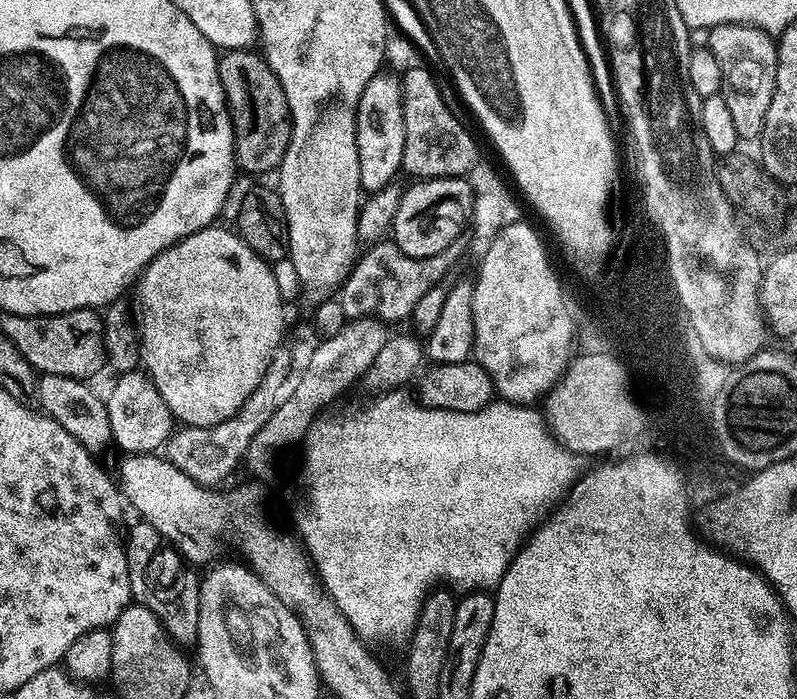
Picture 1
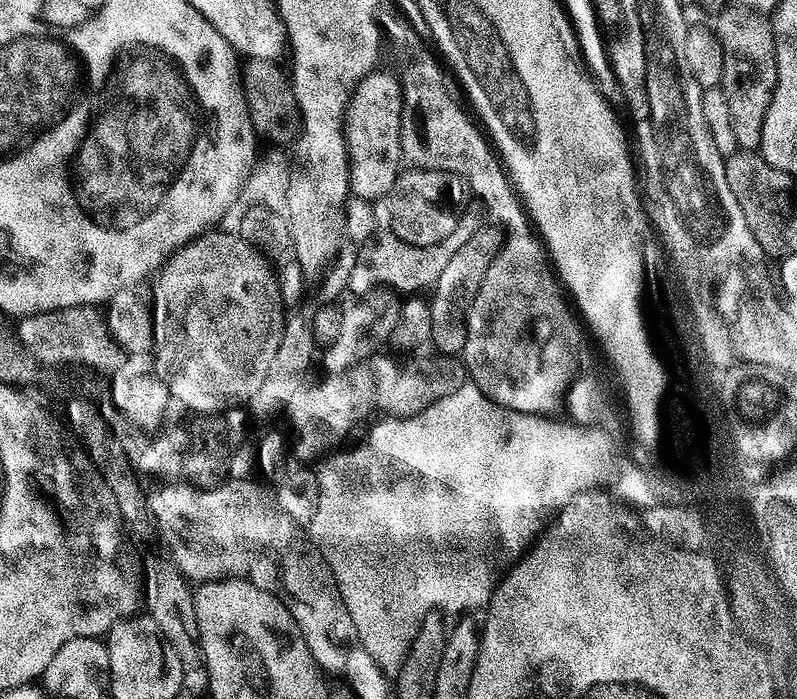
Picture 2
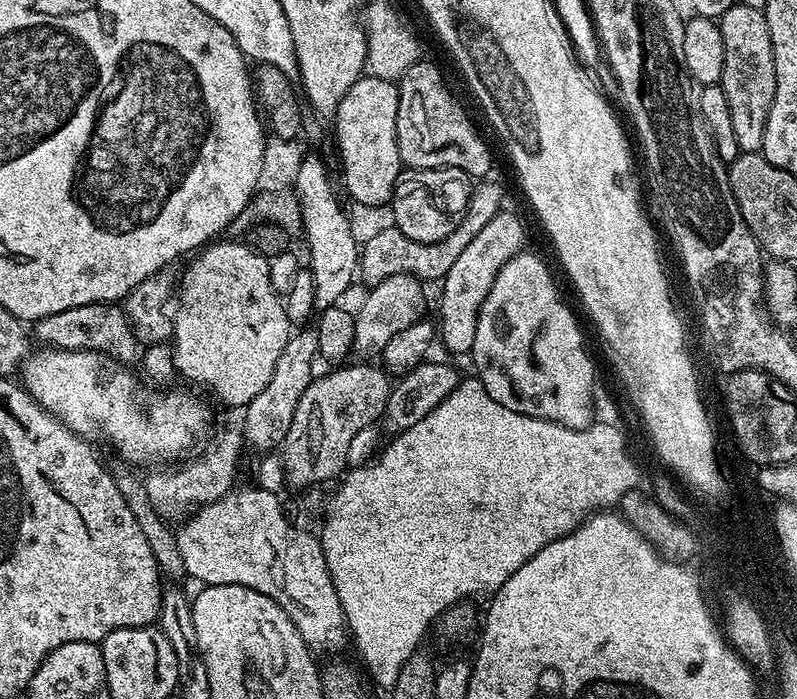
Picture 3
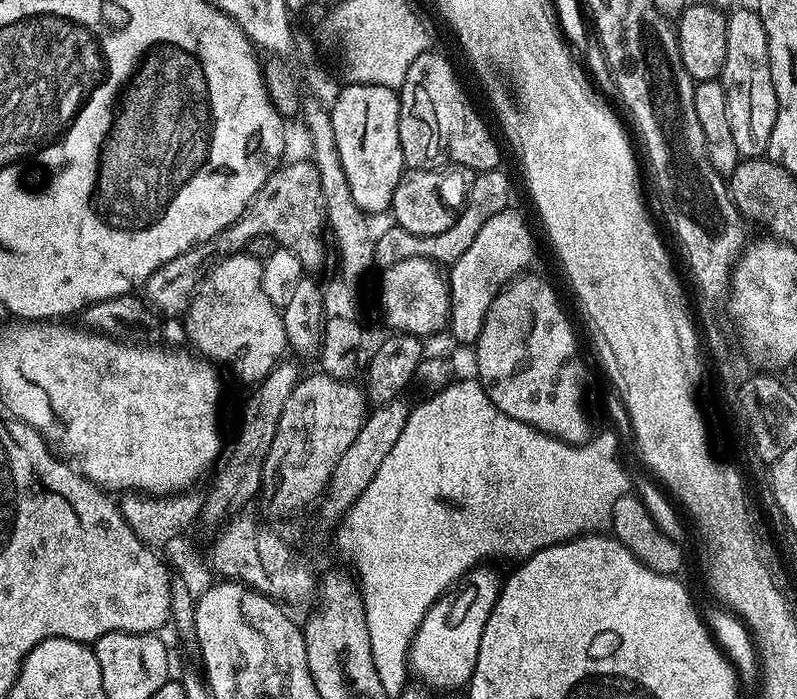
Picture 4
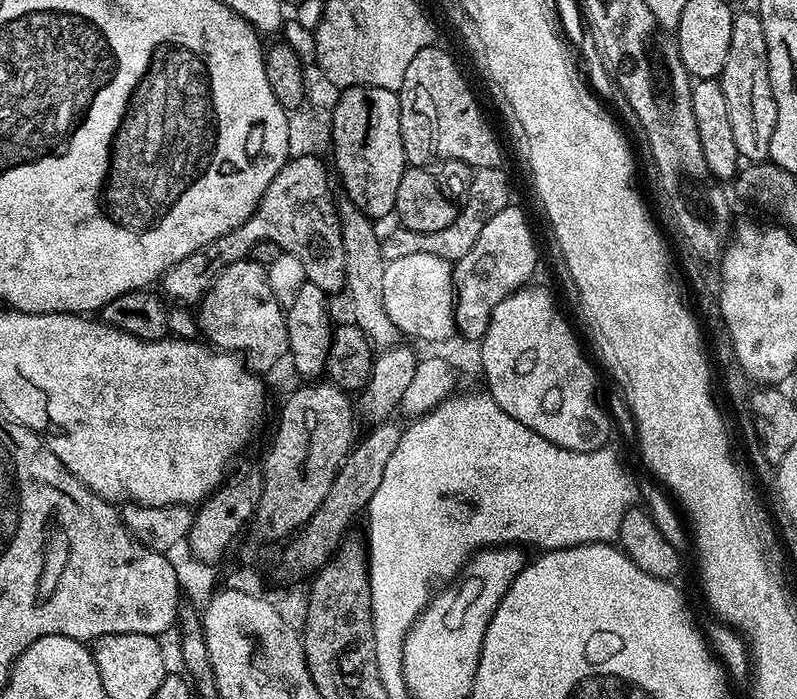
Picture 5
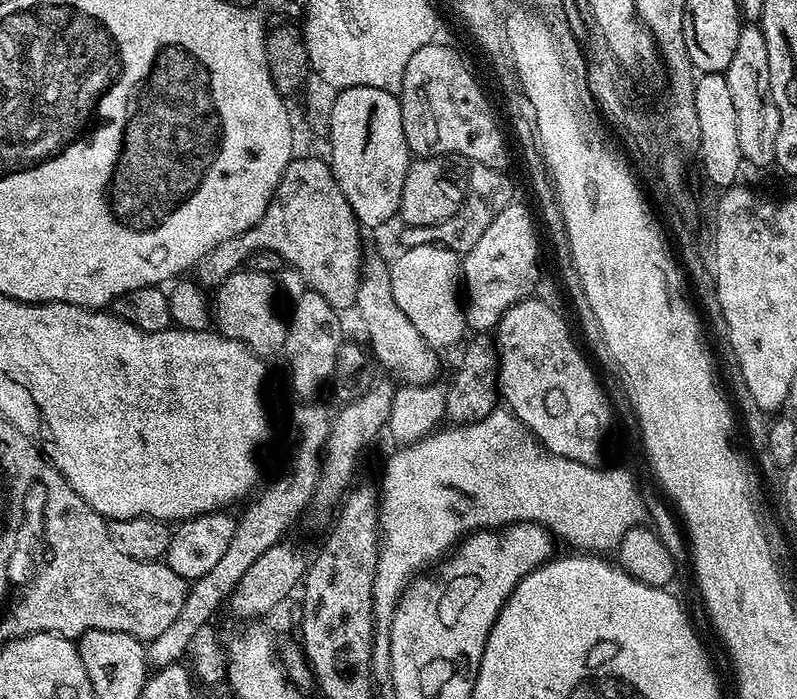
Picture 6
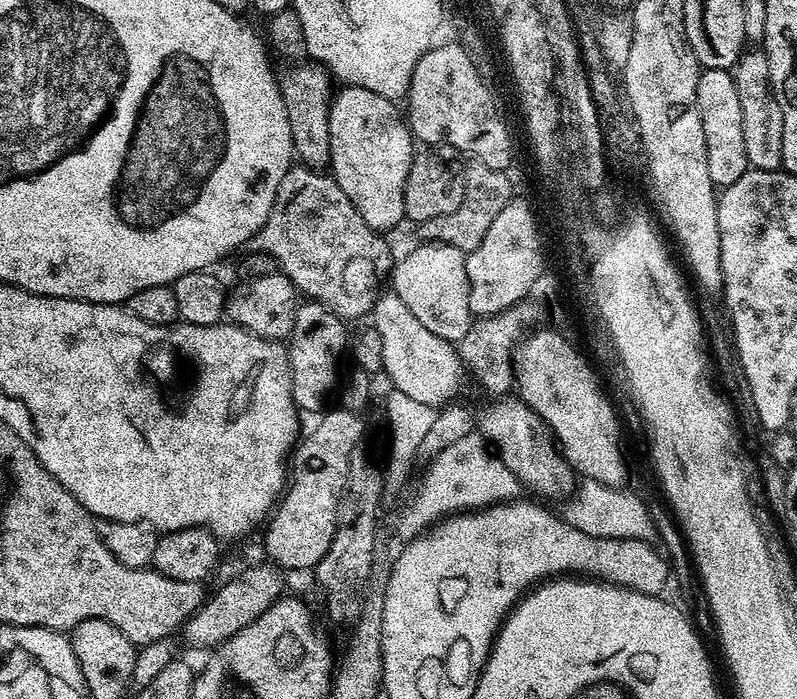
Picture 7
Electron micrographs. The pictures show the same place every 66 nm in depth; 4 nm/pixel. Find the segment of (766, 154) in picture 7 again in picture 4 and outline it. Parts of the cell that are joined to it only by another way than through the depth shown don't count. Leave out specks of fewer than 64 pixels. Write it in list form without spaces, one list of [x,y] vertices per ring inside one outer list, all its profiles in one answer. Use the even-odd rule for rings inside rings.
[[[755,7],[752,8],[736,8],[733,12],[727,13],[728,21],[726,22],[726,62],[722,66],[718,77],[724,86],[726,94],[726,114],[730,117],[730,131],[734,142],[738,145],[738,154],[741,158],[760,158],[767,153],[770,146],[770,130],[774,130],[774,122],[778,118],[778,98],[774,94],[774,78],[770,74],[770,50],[768,49],[768,39],[766,38],[766,26],[762,26],[762,18],[759,11]]]

